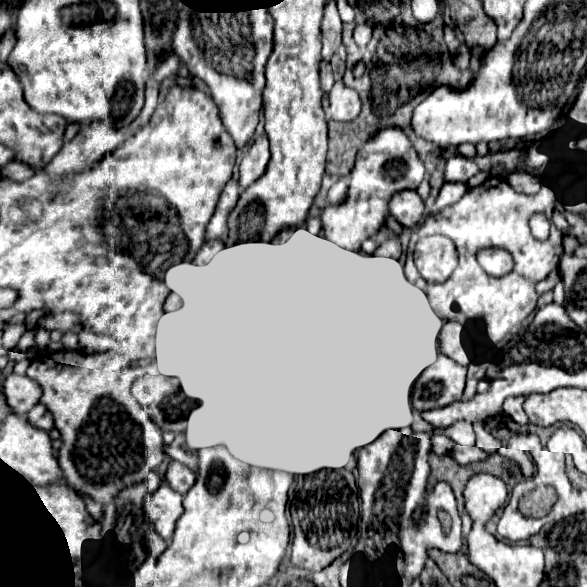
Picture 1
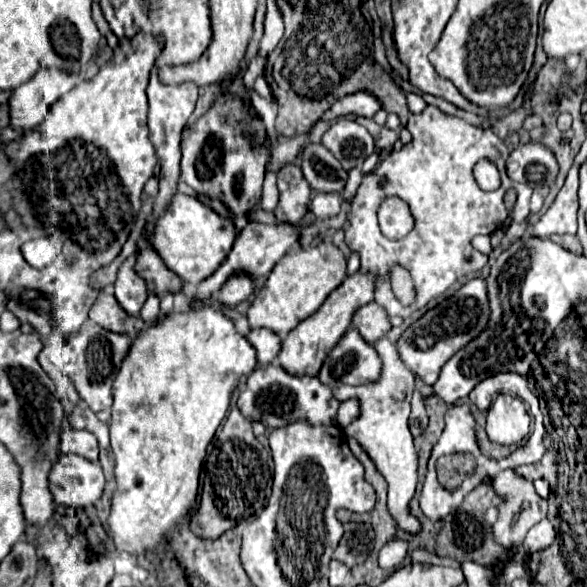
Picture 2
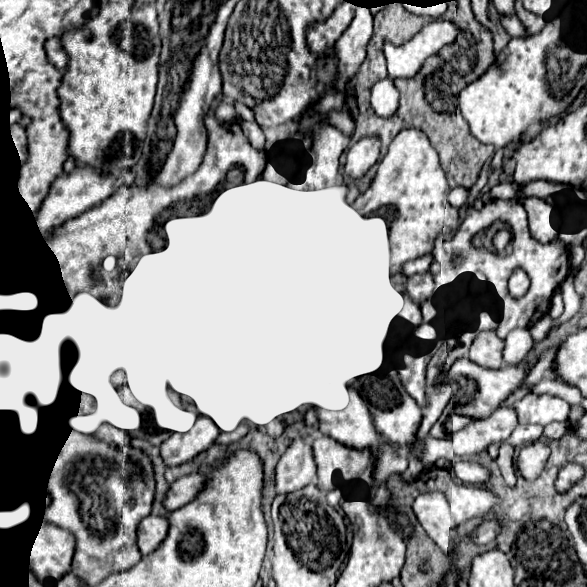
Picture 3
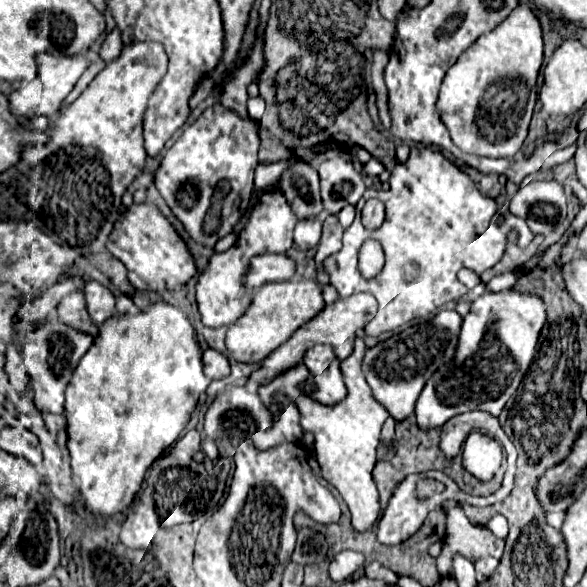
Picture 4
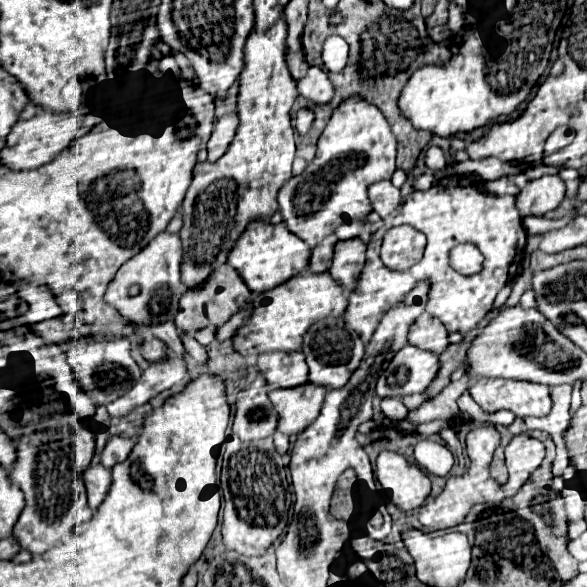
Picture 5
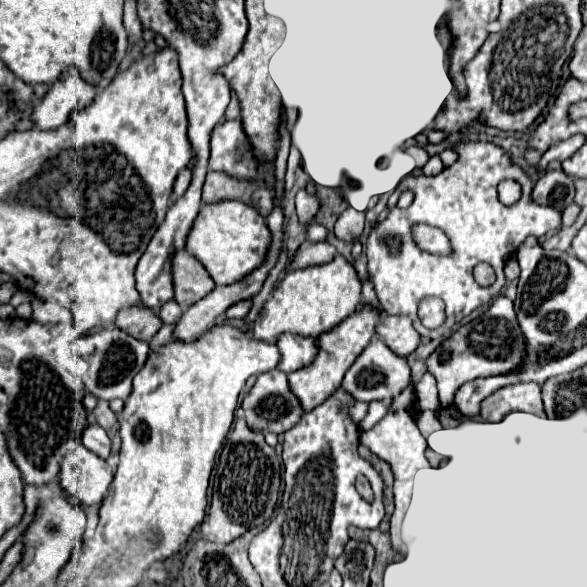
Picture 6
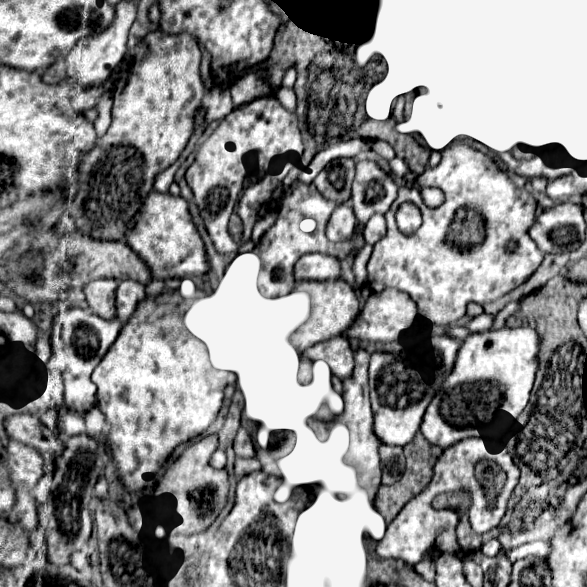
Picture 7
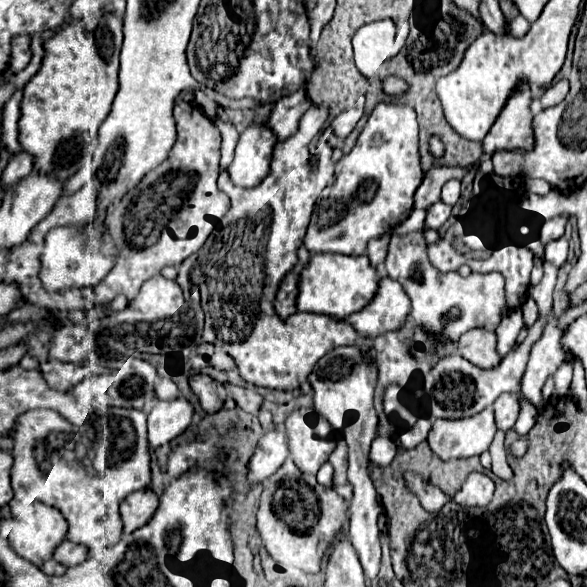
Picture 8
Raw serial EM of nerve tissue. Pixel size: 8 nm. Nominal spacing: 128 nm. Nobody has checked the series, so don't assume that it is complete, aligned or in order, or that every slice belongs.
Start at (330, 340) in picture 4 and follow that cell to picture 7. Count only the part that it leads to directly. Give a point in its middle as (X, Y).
(389, 315)

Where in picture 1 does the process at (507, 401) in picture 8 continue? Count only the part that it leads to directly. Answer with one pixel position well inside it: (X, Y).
(579, 406)

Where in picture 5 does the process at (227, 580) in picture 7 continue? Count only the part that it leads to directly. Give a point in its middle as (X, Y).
(322, 452)

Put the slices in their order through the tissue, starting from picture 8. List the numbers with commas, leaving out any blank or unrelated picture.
8, 3, 5, 1, 6, 2, 4, 7

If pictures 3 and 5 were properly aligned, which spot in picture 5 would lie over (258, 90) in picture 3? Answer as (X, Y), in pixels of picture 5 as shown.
(207, 47)

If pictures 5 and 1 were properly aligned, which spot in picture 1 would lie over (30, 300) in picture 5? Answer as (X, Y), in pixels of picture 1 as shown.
(71, 331)

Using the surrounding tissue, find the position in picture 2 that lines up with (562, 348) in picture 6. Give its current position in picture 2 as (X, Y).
(547, 325)

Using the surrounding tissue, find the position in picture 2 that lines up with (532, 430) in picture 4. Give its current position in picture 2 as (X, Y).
(556, 388)

